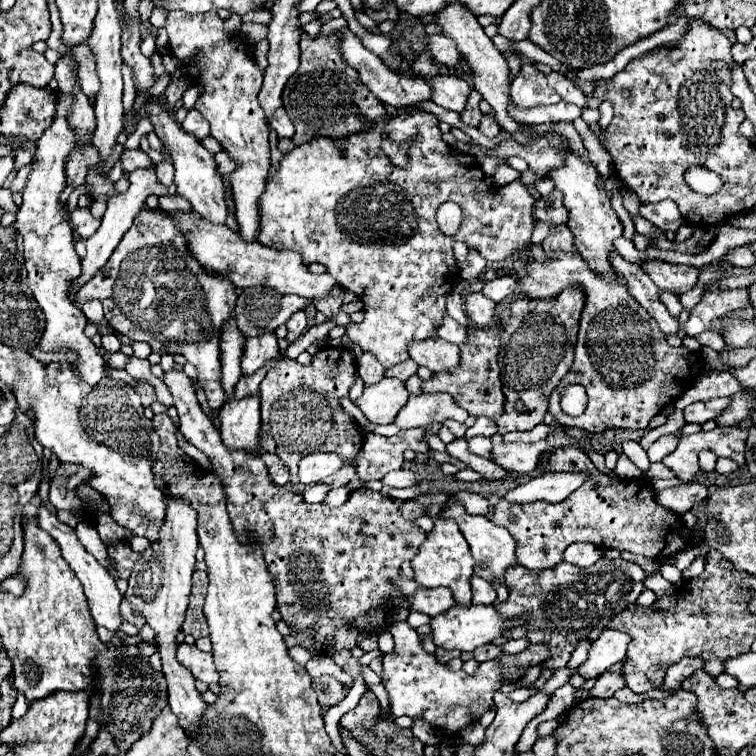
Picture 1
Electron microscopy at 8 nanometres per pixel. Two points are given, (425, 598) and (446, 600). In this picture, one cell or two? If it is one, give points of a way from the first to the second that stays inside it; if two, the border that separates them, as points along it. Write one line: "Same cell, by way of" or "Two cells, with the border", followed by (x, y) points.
Same cell, by way of (431, 610)

